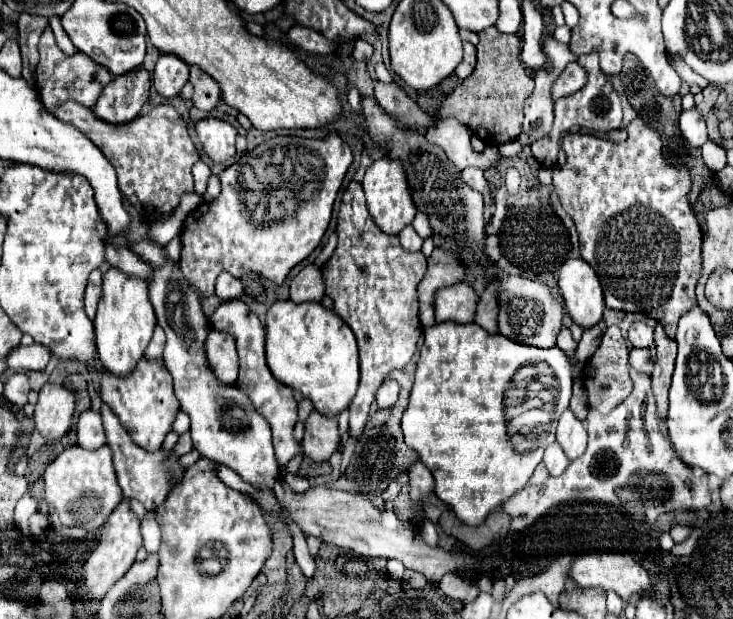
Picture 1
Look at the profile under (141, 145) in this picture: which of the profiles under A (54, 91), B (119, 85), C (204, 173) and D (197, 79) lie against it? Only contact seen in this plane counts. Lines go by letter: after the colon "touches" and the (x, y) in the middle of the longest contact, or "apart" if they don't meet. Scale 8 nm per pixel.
A: touches (76, 103)
B: touches (114, 123)
C: touches (192, 176)
D: apart

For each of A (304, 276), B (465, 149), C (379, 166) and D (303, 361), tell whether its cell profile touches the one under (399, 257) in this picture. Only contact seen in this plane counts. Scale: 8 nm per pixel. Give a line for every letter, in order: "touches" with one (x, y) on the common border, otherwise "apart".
A: touches (322, 281)
B: apart
C: touches (371, 215)
D: touches (357, 350)

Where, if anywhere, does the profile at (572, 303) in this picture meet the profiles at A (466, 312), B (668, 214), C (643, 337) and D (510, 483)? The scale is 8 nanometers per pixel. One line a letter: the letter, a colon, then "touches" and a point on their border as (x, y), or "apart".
A: apart
B: touches (598, 279)
C: apart
D: touches (592, 326)

